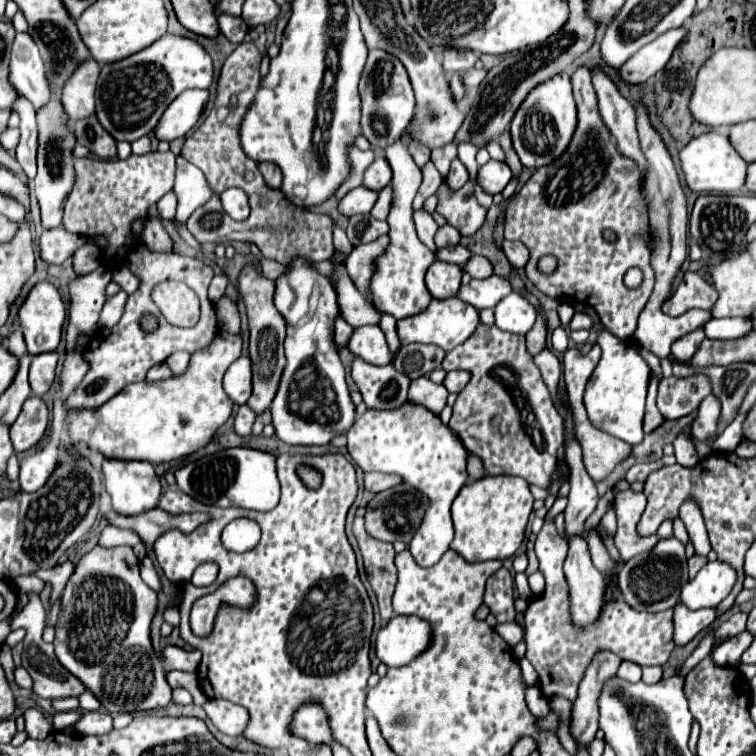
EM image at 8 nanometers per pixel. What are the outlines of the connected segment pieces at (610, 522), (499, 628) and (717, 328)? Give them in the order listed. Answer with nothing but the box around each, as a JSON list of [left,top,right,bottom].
[[598,504,616,534],[494,622,522,648],[706,318,752,340]]

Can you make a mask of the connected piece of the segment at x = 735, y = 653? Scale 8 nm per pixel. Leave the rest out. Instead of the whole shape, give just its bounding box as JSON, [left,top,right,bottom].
[714,630,754,664]

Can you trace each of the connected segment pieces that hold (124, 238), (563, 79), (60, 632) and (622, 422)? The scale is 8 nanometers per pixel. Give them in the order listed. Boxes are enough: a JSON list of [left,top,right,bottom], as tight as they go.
[[64,152,174,262],[510,72,576,168],[54,546,202,714],[584,330,650,446]]

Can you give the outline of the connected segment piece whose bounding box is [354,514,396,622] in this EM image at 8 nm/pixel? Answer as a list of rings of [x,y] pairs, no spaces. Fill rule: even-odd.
[[[360,514],[354,520],[354,536],[356,536],[360,552],[364,556],[368,580],[376,592],[376,598],[378,598],[380,616],[384,622],[390,622],[394,616],[390,600],[392,600],[394,586],[396,586],[394,548],[390,542],[382,542],[382,540],[368,536],[368,532],[364,528],[364,518]]]

